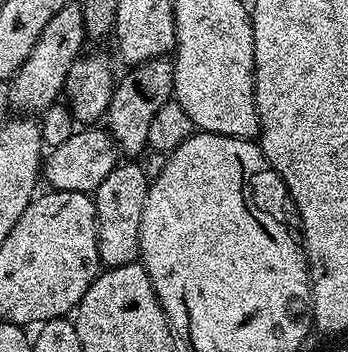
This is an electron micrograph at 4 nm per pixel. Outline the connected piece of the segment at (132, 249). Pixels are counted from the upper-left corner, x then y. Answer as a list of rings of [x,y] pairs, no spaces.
[[[120,162],[117,163],[114,170],[110,170],[110,174],[106,174],[102,186],[96,188],[94,199],[96,202],[98,254],[101,265],[105,269],[135,264],[139,261],[142,206],[146,206],[149,183],[143,163]]]

